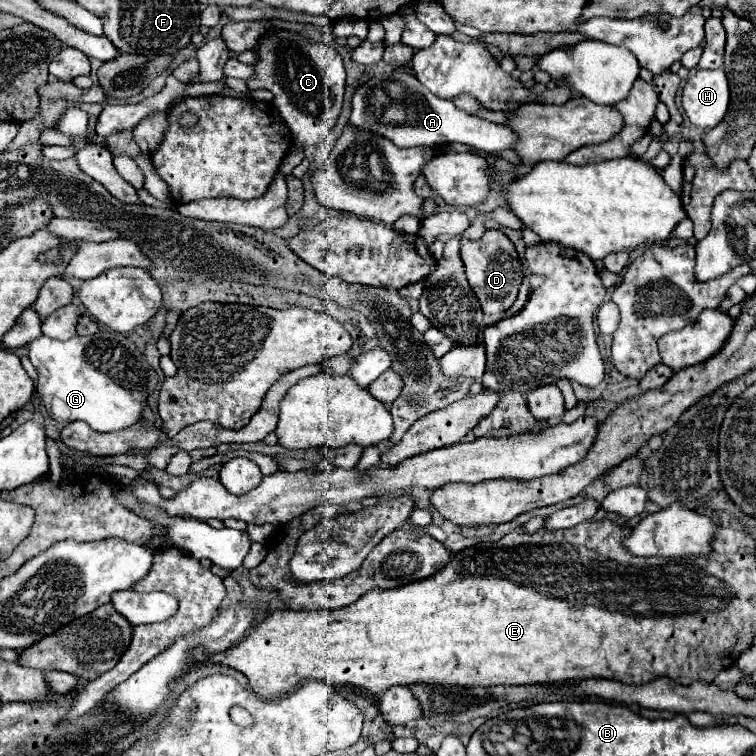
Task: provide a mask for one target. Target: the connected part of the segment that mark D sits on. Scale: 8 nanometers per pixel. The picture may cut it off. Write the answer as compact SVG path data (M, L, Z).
M488 229L478 241L462 239L460 255L462 255L468 283L470 283L472 291L476 293L476 297L482 305L482 311L484 313L504 313L506 309L510 309L512 303L516 301L520 283L524 279L522 263L518 259L514 243L502 231Z

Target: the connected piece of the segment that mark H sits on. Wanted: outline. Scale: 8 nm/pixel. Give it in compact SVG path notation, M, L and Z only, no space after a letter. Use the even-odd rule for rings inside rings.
M724 69L716 71L696 71L692 79L688 77L684 85L682 105L684 113L700 129L716 127L730 103L730 87Z

